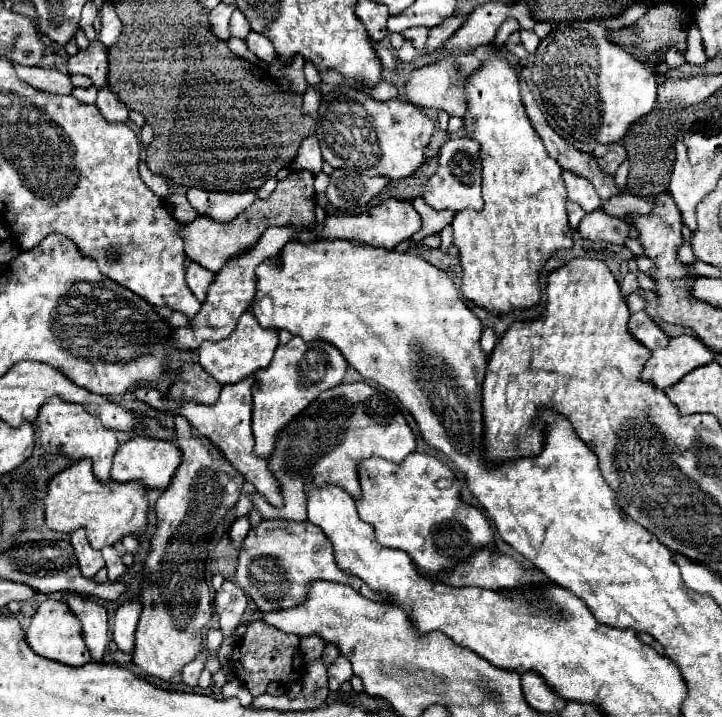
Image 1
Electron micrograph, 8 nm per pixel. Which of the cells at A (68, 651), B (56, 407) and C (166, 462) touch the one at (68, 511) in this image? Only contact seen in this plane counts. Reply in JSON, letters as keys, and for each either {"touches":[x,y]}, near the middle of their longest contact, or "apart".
{"A":"apart","B":{"touches":[92,471]},"C":{"touches":[130,482]}}

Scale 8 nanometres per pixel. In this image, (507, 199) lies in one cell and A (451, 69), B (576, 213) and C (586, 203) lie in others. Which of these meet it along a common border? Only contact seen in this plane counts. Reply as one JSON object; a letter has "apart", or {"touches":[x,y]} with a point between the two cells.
{"A":{"touches":[464,89]},"B":{"touches":[568,217]},"C":{"touches":[564,184]}}

